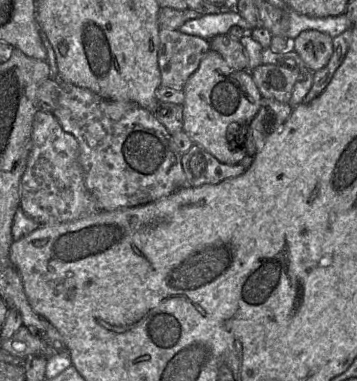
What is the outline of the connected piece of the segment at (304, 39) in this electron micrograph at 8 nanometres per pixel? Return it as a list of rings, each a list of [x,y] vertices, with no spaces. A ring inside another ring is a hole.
[[[308,30],[301,32],[293,41],[293,49],[313,72],[327,65],[333,54],[333,39],[326,33]]]

